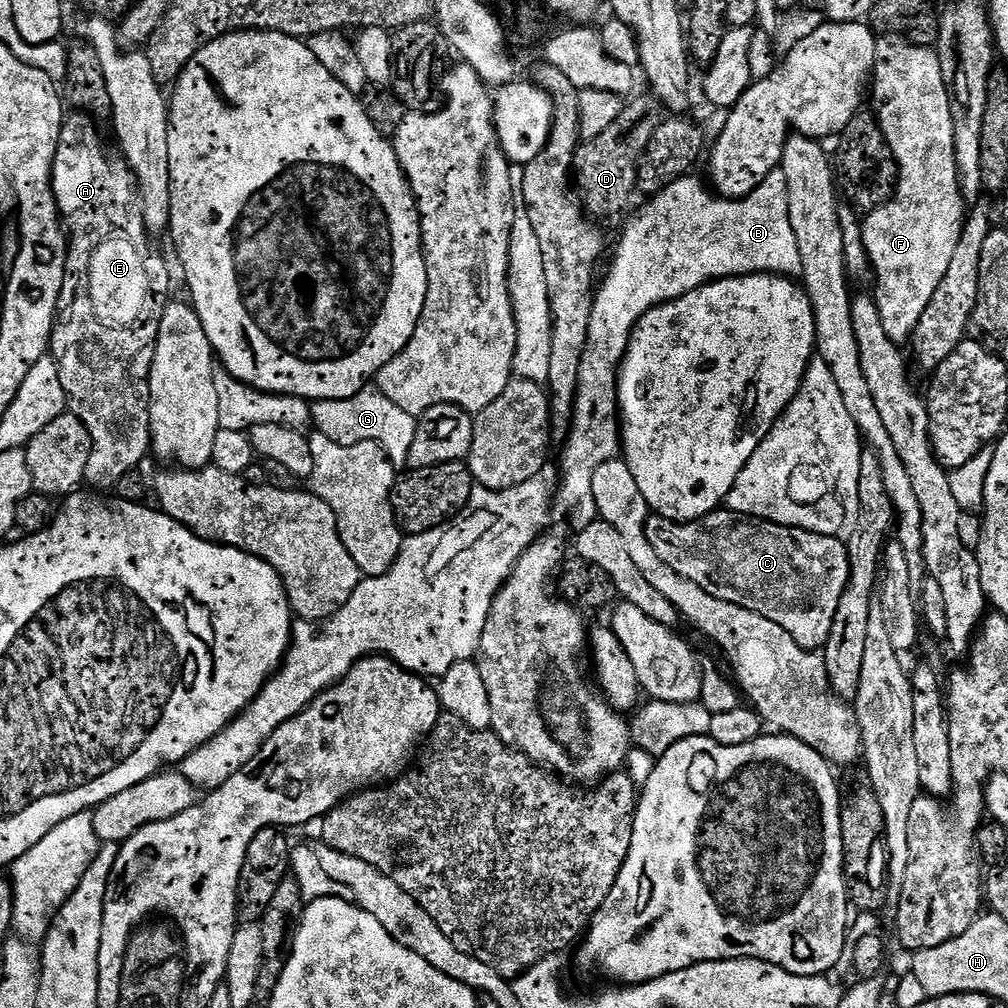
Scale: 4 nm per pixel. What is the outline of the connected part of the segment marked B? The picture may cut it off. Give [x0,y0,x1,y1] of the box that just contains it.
[560,170,802,525]

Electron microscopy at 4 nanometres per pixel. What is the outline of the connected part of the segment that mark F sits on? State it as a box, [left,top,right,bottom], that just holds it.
[862,35,966,345]

